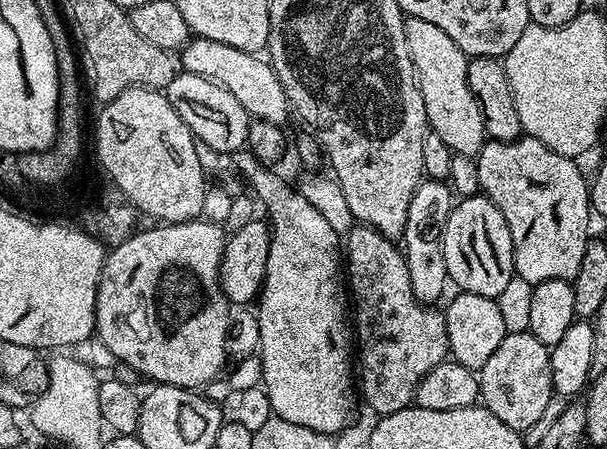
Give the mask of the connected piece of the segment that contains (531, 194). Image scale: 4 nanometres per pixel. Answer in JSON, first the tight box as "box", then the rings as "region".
{"box":[475,137,591,285],"region":[[[522,137],[510,143],[486,142],[475,156],[479,169],[479,185],[483,194],[503,213],[511,229],[513,270],[523,281],[536,285],[543,281],[568,279],[572,281],[583,265],[583,249],[591,238],[589,219],[589,183],[581,176],[574,160],[552,151],[543,141]]]}

